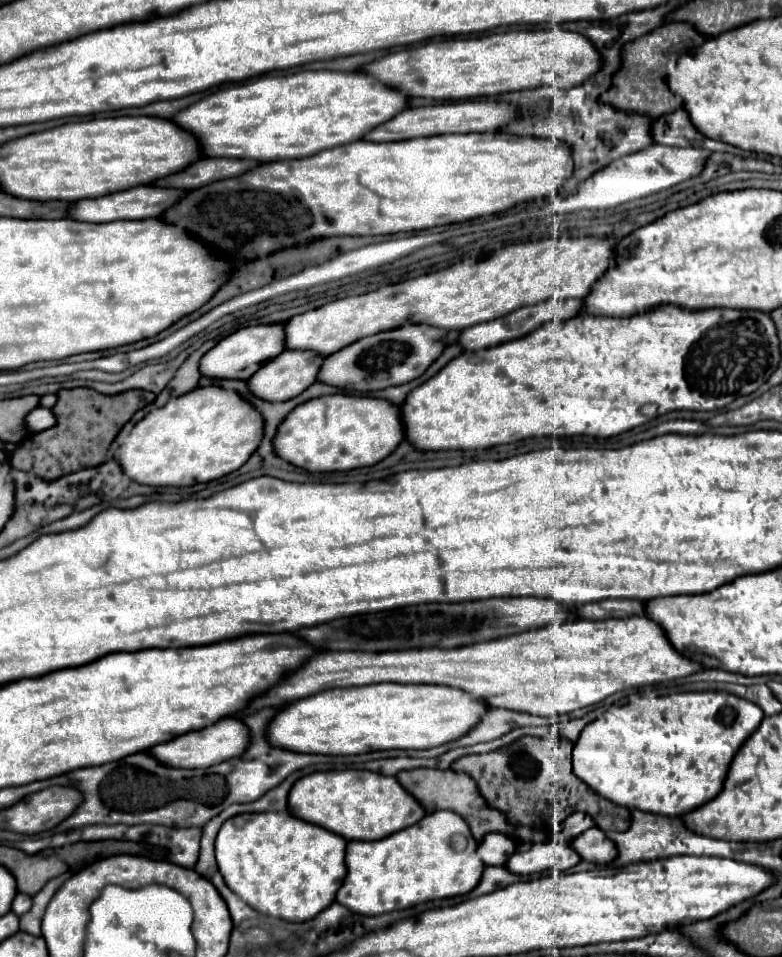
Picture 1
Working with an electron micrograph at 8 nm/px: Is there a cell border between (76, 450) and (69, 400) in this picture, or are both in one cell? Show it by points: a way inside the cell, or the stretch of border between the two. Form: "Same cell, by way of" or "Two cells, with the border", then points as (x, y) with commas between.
Same cell, by way of (76, 417)

